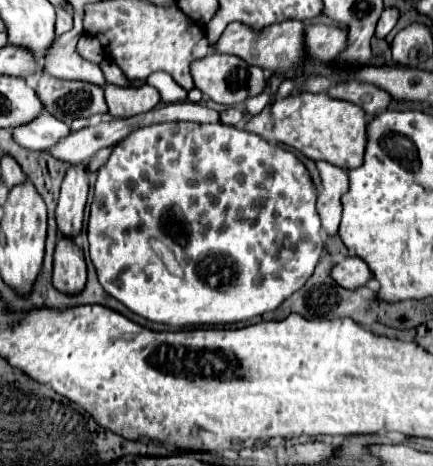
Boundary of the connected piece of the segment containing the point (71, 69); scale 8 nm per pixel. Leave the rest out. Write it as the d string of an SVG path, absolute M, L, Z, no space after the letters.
M77 19L77 25L69 33L55 39L53 51L49 53L49 59L45 59L45 69L53 77L59 77L59 79L85 81L85 83L105 87L107 81L105 81L105 75L103 75L101 67L81 59L75 51L75 45L77 45L81 35L83 35L83 27Z

